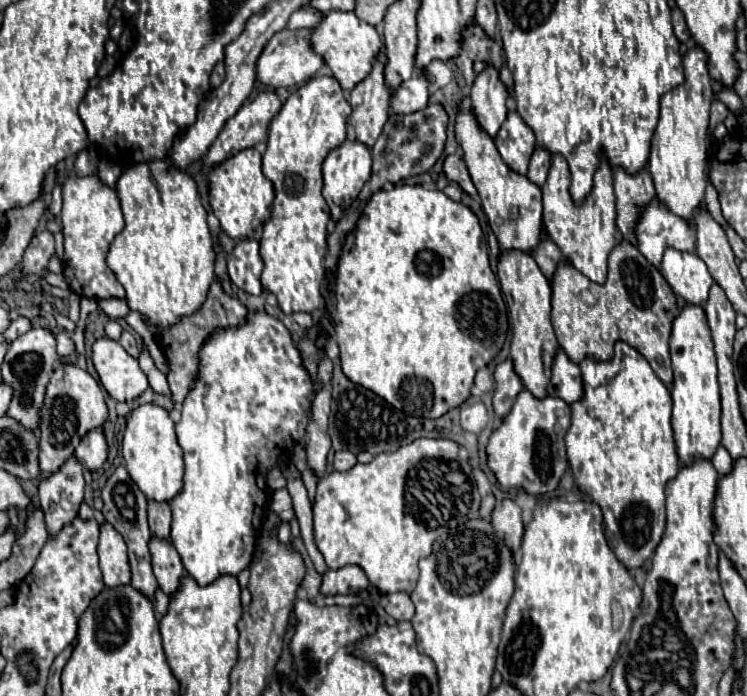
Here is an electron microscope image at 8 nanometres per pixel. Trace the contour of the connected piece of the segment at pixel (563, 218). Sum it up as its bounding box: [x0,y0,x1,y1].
[542,155,616,283]

